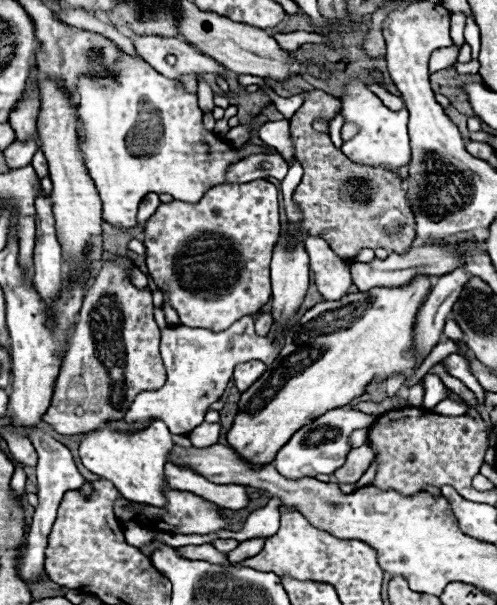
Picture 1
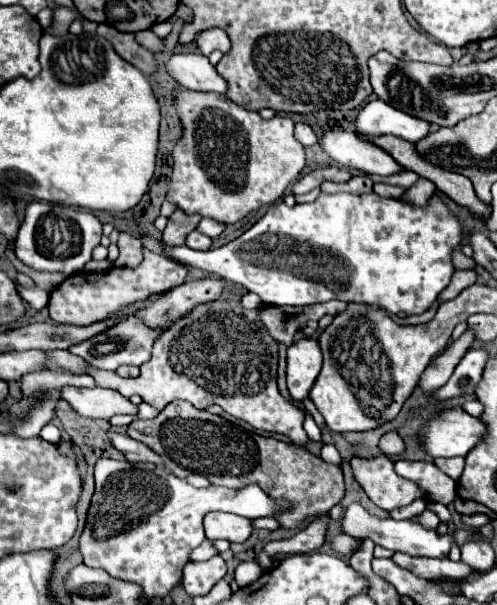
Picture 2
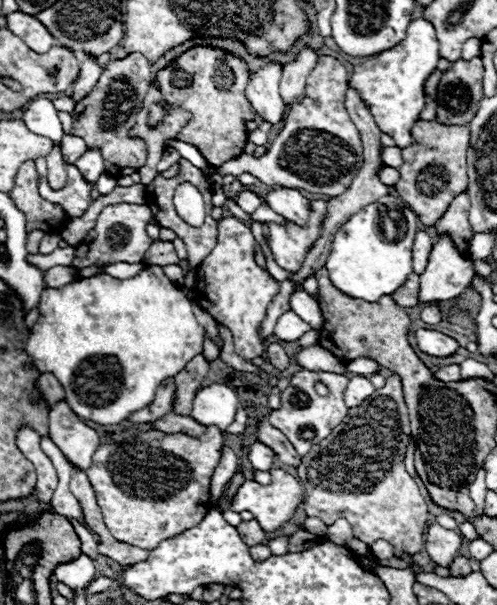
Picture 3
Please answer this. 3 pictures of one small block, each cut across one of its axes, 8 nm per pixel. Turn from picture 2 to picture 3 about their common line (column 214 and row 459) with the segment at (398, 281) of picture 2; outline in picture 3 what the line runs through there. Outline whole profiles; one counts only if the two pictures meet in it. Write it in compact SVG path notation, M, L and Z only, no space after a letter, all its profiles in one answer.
M256 440L254 444L248 446L248 454L246 456L248 456L250 464L254 466L254 470L260 470L260 472L270 470L272 464L274 464L274 458L276 458L274 450L268 448L266 444L262 444L260 440Z

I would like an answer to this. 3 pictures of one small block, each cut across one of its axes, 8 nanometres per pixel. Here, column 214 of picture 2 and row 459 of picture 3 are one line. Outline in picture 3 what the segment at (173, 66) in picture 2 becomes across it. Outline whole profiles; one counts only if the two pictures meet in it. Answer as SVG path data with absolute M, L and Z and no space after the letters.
M66 400L50 408L50 438L74 466L84 470L90 468L92 456L100 446L98 432L84 424Z

